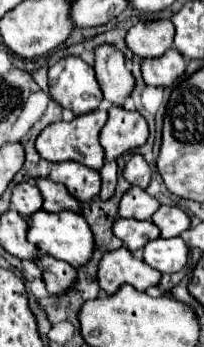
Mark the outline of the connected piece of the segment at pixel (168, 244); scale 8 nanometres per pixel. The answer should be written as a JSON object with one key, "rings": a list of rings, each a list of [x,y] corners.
{"rings":[[[181,237],[153,239],[143,247],[143,261],[161,273],[177,273],[187,263],[187,245]]]}

